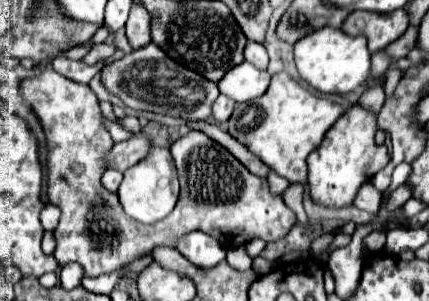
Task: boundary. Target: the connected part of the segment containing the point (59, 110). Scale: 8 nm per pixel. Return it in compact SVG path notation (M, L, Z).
M48 63L36 77L24 79L20 85L20 99L26 103L32 113L38 117L44 135L46 135L46 147L48 147L48 199L50 203L58 205L62 209L60 223L54 231L56 237L56 251L54 257L56 261L64 267L66 263L74 261L80 263L84 273L88 277L98 277L104 273L112 273L144 255L148 255L154 247L158 245L168 245L174 247L184 233L190 231L204 231L218 241L222 241L224 249L234 249L250 239L264 239L268 241L278 241L288 235L292 225L296 223L296 215L292 209L286 207L280 195L272 195L268 189L268 181L252 175L228 149L224 149L220 143L208 139L206 133L190 131L184 137L180 137L176 143L172 143L172 157L178 167L178 179L180 179L180 197L174 207L174 211L164 217L162 221L154 225L144 225L128 217L118 201L116 193L106 191L100 185L100 177L104 173L104 155L112 147L112 137L102 125L102 113L98 107L98 97L88 85L76 83L72 79L66 79L64 75L56 73L52 65Z

